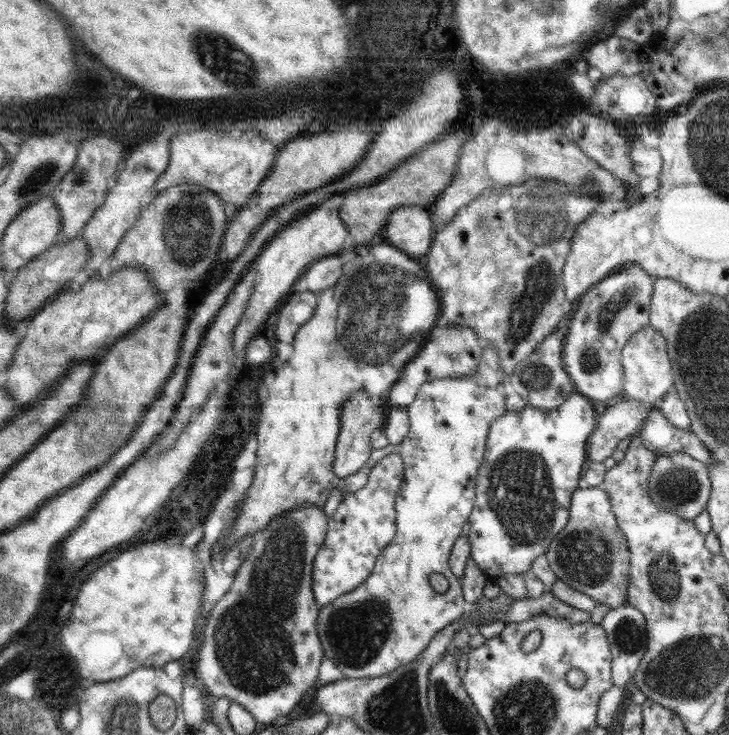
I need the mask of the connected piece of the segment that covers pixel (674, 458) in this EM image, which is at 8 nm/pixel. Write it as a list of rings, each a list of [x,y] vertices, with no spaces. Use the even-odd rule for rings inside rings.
[[[684,452],[657,456],[650,470],[648,497],[651,498],[652,503],[659,505],[665,512],[680,516],[688,522],[705,511],[711,491],[709,468]]]

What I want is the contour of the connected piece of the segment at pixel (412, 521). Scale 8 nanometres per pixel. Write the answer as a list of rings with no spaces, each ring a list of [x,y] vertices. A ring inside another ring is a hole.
[[[492,343],[483,347],[476,373],[458,378],[432,379],[422,384],[416,398],[408,406],[410,431],[401,444],[373,450],[369,460],[356,474],[348,476],[343,490],[353,493],[364,488],[369,473],[384,457],[396,454],[404,464],[403,481],[395,499],[397,531],[392,542],[385,546],[367,580],[354,591],[338,596],[332,603],[319,607],[318,636],[326,658],[336,664],[338,670],[348,678],[386,676],[396,668],[416,660],[432,637],[448,624],[458,621],[472,608],[463,597],[459,578],[450,569],[449,558],[462,526],[469,519],[475,504],[478,470],[486,453],[486,442],[492,420],[500,418],[506,411],[506,392],[509,375],[500,367],[500,355]],[[432,572],[444,574],[450,589],[445,594],[435,592],[429,584]]]

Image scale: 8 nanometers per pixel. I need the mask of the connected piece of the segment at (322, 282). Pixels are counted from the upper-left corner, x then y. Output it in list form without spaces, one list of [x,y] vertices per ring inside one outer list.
[[[339,254],[328,256],[312,263],[302,276],[306,279],[306,288],[315,294],[330,288],[342,275],[342,260]]]

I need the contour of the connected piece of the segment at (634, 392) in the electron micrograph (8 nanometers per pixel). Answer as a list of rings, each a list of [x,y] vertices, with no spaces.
[[[650,325],[636,331],[628,339],[621,352],[624,371],[623,393],[628,399],[658,405],[666,395],[675,392],[666,346],[666,339],[662,333]]]

